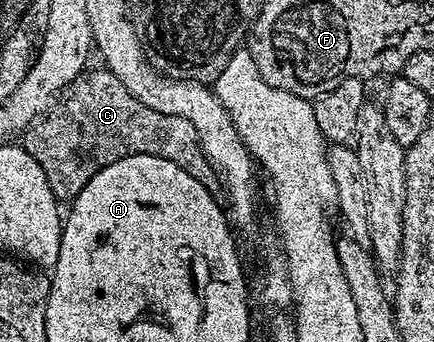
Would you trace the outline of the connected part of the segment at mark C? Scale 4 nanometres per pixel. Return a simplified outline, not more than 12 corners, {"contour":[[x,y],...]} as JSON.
{"contour":[[80,78],[22,135],[68,204],[102,167],[149,154],[207,179],[196,129]]}

